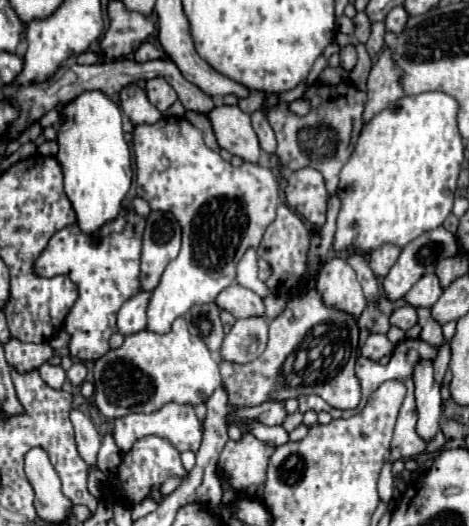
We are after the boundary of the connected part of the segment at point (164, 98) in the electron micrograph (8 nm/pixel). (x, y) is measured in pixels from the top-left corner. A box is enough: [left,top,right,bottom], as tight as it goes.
[145,77,177,111]

